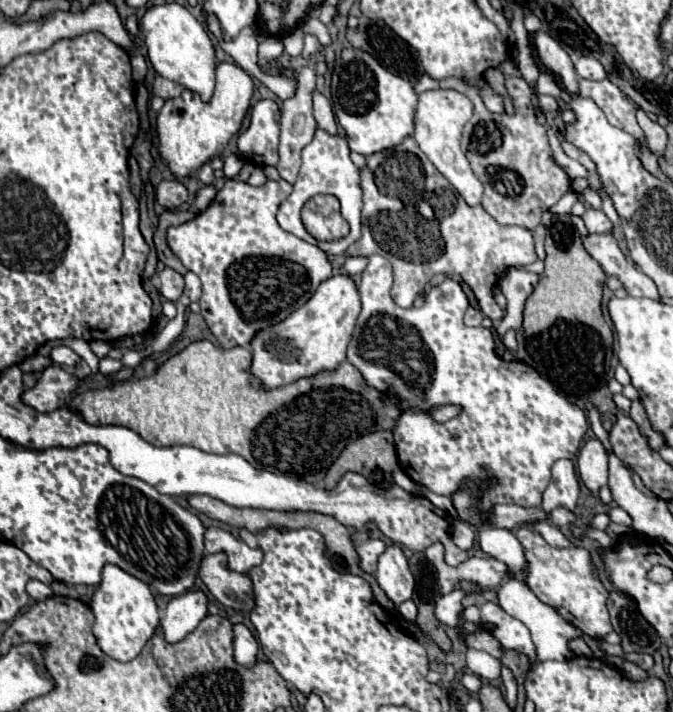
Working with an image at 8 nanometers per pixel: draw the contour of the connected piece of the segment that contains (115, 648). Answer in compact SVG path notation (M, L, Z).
M110 563L102 569L102 581L90 597L90 609L96 617L94 635L98 639L98 645L116 661L132 661L134 657L138 657L146 641L152 637L156 625L160 623L150 585L134 579L134 575Z

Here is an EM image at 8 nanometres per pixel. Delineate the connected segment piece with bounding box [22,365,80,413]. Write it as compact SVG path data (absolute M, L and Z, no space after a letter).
M46 367L38 383L22 393L22 403L34 407L38 413L56 411L58 407L64 407L68 403L78 383L80 381L70 373L64 373L62 367Z

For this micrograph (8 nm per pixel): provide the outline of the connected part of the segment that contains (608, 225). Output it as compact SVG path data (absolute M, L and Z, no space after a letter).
M588 207L586 213L582 215L582 219L584 219L586 229L588 229L590 233L606 233L606 231L612 229L612 221L604 215L602 209L592 209L592 207Z

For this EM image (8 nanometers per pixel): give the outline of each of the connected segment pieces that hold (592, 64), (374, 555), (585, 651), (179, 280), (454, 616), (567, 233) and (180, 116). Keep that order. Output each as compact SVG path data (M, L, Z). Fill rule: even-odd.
M580 57L580 59L574 63L574 67L576 67L576 73L578 73L580 77L584 77L584 79L596 79L596 81L606 79L606 71L604 71L604 67L600 65L600 61L596 61L596 59Z
M368 537L368 541L356 545L356 553L360 557L360 567L374 575L374 567L378 563L378 555L382 555L382 551L386 551L386 543L378 537Z
M576 637L576 639L570 639L568 641L568 649L574 651L576 655L584 655L584 657L592 657L592 651L588 649L588 645L584 643L582 637Z
M164 269L164 271L160 273L160 281L162 281L160 293L162 293L168 301L178 303L178 299L180 299L182 293L184 293L184 277L182 277L180 273L176 273L174 269Z
M454 589L448 595L438 597L436 601L436 617L440 623L450 625L450 627L458 627L462 623L460 613L462 613L462 599L464 599L464 591L462 589Z
M554 215L546 233L546 269L538 287L526 299L524 323L518 331L516 359L530 363L556 391L574 403L584 403L598 387L606 383L612 361L612 329L602 315L602 283L606 273L586 253L580 233L568 215ZM562 287L562 307L560 307ZM558 323L558 329L552 329Z
M218 63L216 65L216 89L208 103L202 103L200 95L194 91L184 91L178 99L168 99L158 113L158 139L160 139L160 155L168 161L170 171L180 179L190 173L196 173L202 163L216 157L228 143L232 135L238 133L246 111L250 107L250 99L254 93L252 77L242 71L236 63Z

